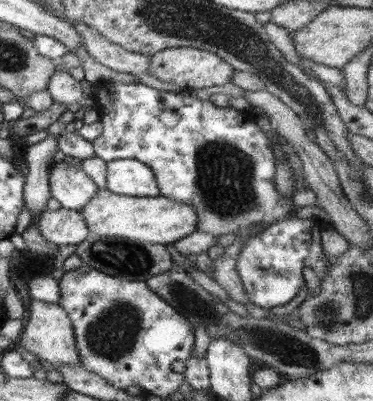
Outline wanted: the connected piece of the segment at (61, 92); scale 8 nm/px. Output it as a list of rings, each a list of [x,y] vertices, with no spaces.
[[[57,71],[53,74],[49,79],[46,91],[51,94],[55,101],[63,103],[63,105],[80,103],[84,108],[92,106],[98,108],[95,97],[92,95],[86,96],[81,83],[76,81],[69,73]]]

